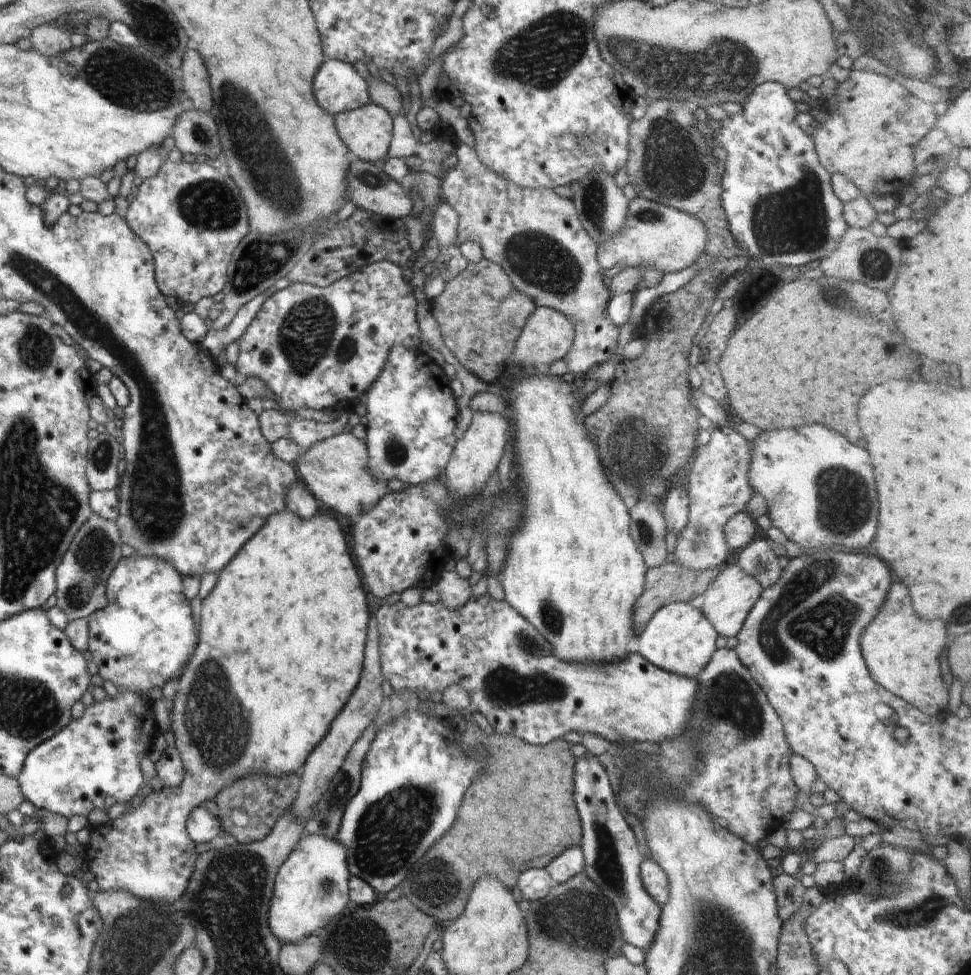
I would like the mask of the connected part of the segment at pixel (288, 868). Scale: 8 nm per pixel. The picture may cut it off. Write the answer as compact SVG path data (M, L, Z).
M304 832L298 846L289 854L276 873L267 921L272 934L281 944L298 944L329 922L338 920L351 907L346 849L342 843L322 835Z

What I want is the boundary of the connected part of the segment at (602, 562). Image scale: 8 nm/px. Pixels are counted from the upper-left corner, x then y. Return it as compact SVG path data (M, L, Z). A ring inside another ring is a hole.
M522 367L520 372L514 374L509 387L504 388L506 400L511 408L509 424L514 422L514 452L516 452L516 472L518 472L519 494L521 498L522 524L510 535L506 545L505 561L499 572L499 580L505 592L505 601L509 602L528 622L538 629L538 632L552 643L557 655L565 661L584 662L594 661L605 663L614 659L624 658L631 650L629 642L636 638L633 634L633 608L636 600L643 591L643 584L647 574L642 553L638 550L632 535L630 534L631 518L629 508L623 498L618 496L614 486L608 482L606 472L600 462L599 446L590 431L585 427L585 418L579 413L585 398L579 397L574 390L576 386L562 380L558 375L545 373L545 368L536 368L530 372L528 367ZM552 570L564 570L564 580L556 576Z

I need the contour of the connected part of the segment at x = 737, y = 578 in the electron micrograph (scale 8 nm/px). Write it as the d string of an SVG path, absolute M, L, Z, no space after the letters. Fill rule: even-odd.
M738 563L726 564L721 567L718 576L710 583L701 600L697 602L697 606L708 619L708 622L716 629L718 635L732 638L740 632L742 623L746 620L754 603L760 598L762 591L761 584L758 584L754 577L745 573Z

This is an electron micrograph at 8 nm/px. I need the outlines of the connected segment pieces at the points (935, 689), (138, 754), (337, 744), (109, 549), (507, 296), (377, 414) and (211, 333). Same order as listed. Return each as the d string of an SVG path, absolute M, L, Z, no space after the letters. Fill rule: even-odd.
M893 582L885 601L864 627L860 637L861 651L873 680L884 690L918 707L924 714L940 715L947 711L948 690L942 680L940 654L948 648L944 621L927 621L918 616L908 588Z
M121 687L118 688L118 697L113 699L110 696L104 702L95 702L93 706L85 709L82 717L77 720L69 722L60 733L55 734L54 737L50 737L48 741L41 742L36 748L32 750L25 758L24 768L18 773L18 782L24 791L27 800L30 800L35 807L40 809L50 810L54 814L62 814L66 818L71 818L75 814L88 816L89 812L94 809L108 809L116 802L126 802L130 804L130 800L140 792L138 788L142 786L142 772L140 772L140 758L143 757L144 752L146 752L146 742L150 742L150 738L155 737L159 734L157 730L157 722L154 720L154 709L152 700L146 698L144 694L133 693L132 691L126 691Z
M375 616L369 618L367 626L367 641L365 644L365 657L363 669L354 692L350 695L348 702L342 707L338 716L331 722L328 732L312 750L305 760L301 770L301 783L297 797L293 800L292 810L302 817L305 822L309 819L309 814L313 806L322 798L328 790L329 782L333 776L341 770L342 763L352 745L362 736L362 733L369 727L377 717L379 708L383 703L382 681L385 680L381 671L381 650L379 649L378 623Z
M94 515L84 521L74 535L68 550L64 553L60 566L56 567L56 604L71 621L83 619L107 605L105 584L112 569L122 558L122 541L115 520Z
M484 258L477 263L469 262L455 278L446 281L443 292L428 305L454 358L488 384L500 378L524 324L536 308L533 300L512 284L499 264Z
M394 345L388 353L385 368L365 392L363 400L367 420L367 436L364 441L368 451L369 471L373 477L384 481L396 478L410 485L425 485L443 477L457 441L454 429L458 424L459 408L450 388L450 377L442 367L420 349Z
M271 291L262 293L250 300L250 302L247 302L238 310L228 326L221 329L211 329L206 333L204 340L200 342L200 346L211 355L212 360L217 362L222 350L226 350L232 342L237 342L244 332L246 332L246 329L256 318L256 314L258 314L262 303L270 293Z

